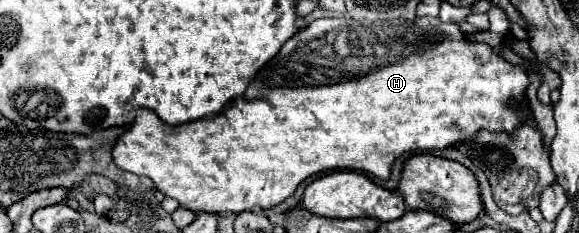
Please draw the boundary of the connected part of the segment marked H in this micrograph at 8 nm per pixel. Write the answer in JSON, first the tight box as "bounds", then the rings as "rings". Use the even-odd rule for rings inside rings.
{"bounds":[112,18,530,214],"rings":[[[322,18],[314,20],[308,24],[298,38],[292,38],[286,42],[286,46],[280,50],[264,70],[254,78],[252,86],[248,92],[236,100],[232,100],[218,116],[204,118],[204,120],[194,120],[188,124],[180,126],[168,126],[162,122],[152,110],[136,110],[134,122],[120,134],[120,138],[112,146],[112,158],[114,164],[126,172],[138,174],[138,176],[148,176],[154,182],[154,188],[160,190],[164,196],[170,196],[180,202],[182,208],[192,210],[192,212],[208,212],[208,214],[226,214],[226,212],[246,212],[254,208],[270,208],[282,202],[284,198],[292,196],[298,188],[300,182],[304,182],[312,174],[320,172],[330,172],[330,170],[354,170],[354,172],[364,172],[372,174],[376,178],[386,180],[390,174],[390,166],[394,158],[402,156],[404,152],[418,150],[418,152],[428,152],[428,150],[442,150],[458,140],[464,140],[478,130],[490,130],[490,132],[514,132],[522,120],[526,120],[526,114],[520,110],[520,116],[508,108],[508,98],[516,98],[518,104],[522,102],[522,92],[528,88],[530,80],[526,72],[520,66],[512,66],[510,62],[502,60],[488,44],[478,44],[478,42],[466,42],[464,34],[456,24],[446,24],[440,18],[416,18],[414,22],[352,22],[352,18]]]}

